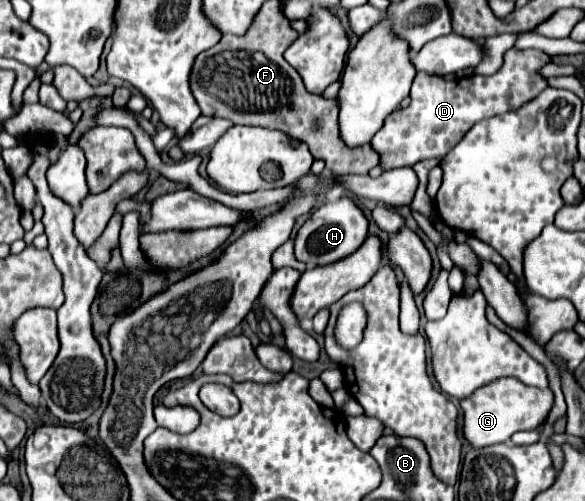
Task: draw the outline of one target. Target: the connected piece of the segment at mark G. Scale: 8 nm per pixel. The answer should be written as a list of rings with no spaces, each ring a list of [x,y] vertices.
[[[501,378],[477,390],[477,394],[459,402],[463,410],[463,438],[473,448],[507,442],[519,430],[535,430],[553,406],[553,392],[549,388],[529,388],[515,378]]]

